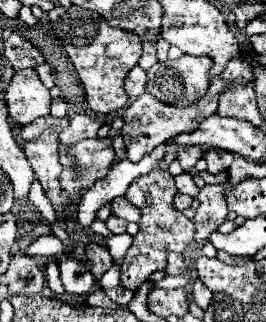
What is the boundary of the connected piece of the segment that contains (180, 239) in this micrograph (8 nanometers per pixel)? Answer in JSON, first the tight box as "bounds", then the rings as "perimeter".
{"bounds":[120,141,194,290],"perimeter":[[[168,141],[168,146],[164,158],[142,178],[132,182],[132,186],[126,192],[128,202],[138,206],[142,210],[140,218],[140,232],[134,236],[132,246],[128,248],[122,268],[120,268],[120,284],[128,290],[136,290],[152,272],[164,270],[166,268],[166,256],[168,252],[184,252],[186,246],[194,240],[194,222],[188,220],[182,212],[176,212],[172,208],[172,198],[176,196],[178,190],[174,177],[169,172],[170,163],[177,158],[176,147]]]}

